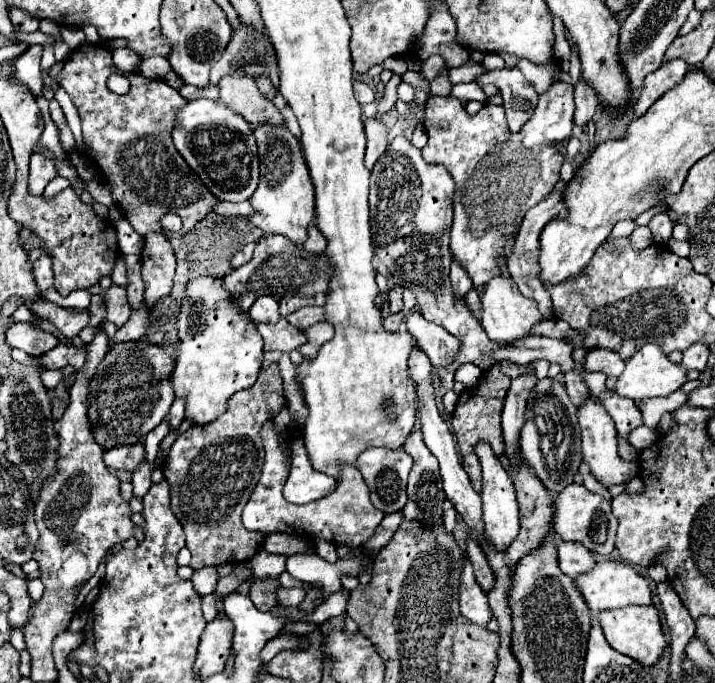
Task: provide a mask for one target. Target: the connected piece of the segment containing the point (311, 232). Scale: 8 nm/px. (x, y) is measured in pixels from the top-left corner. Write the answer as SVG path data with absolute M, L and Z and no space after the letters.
M312 223L310 229L308 229L308 241L302 247L306 251L310 251L310 253L322 253L324 251L324 245L328 245L328 241L324 241L324 237L320 237L320 231Z

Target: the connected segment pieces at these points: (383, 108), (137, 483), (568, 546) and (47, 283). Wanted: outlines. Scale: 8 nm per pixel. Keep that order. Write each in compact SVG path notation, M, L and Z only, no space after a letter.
M392 75L392 79L386 83L386 91L384 91L384 97L382 97L382 101L380 101L380 105L378 105L378 115L376 117L382 117L386 111L390 111L392 107L394 107L394 103L396 103L396 87L402 83L402 79L400 79L400 75Z
M156 459L154 465L148 465L146 461L142 461L142 463L134 469L134 473L132 473L132 485L134 485L134 495L136 495L136 497L144 497L144 495L148 493L150 485L152 485L150 473L152 473L152 469L156 469L156 467L158 467L158 459Z
M562 541L558 545L558 559L560 559L560 569L572 579L576 579L580 573L588 573L592 565L596 565L594 555L580 543Z
M44 253L40 255L38 261L34 261L34 277L36 277L36 285L40 289L48 289L52 287L52 261L50 257Z

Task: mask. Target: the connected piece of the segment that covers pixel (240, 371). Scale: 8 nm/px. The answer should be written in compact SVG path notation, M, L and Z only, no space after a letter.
M212 275L192 277L186 283L176 331L180 339L178 359L172 373L176 397L184 397L188 403L186 419L192 419L196 425L208 425L226 411L226 403L236 391L256 383L264 361L262 337L248 313L232 301L232 293L224 289L222 279Z

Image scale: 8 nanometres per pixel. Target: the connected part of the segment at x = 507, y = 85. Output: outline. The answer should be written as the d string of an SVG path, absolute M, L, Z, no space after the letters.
M496 69L488 71L478 79L478 85L494 83L498 85L502 97L504 97L504 109L510 123L510 131L516 133L534 113L538 103L538 93L534 91L532 83L526 81L526 77L520 73L520 69Z

